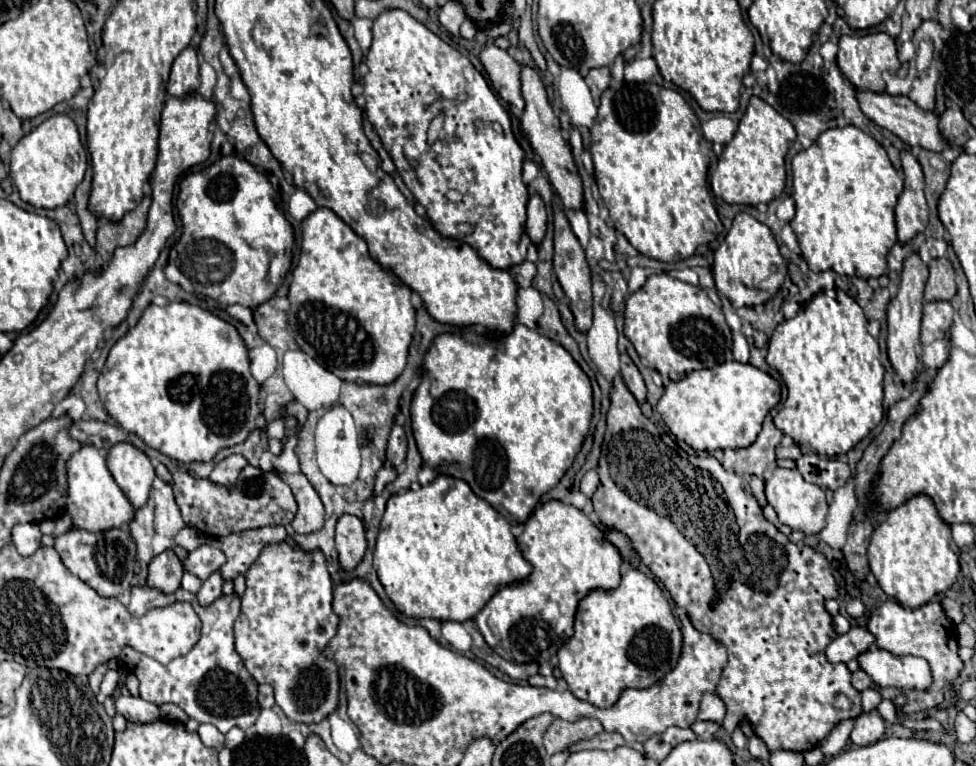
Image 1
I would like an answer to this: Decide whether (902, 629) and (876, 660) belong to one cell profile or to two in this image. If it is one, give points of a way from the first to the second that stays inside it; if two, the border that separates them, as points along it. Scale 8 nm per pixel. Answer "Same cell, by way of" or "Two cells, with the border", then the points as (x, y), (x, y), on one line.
Two cells, with the border (933, 678), (930, 664), (923, 657), (916, 657), (911, 655), (899, 656), (894, 655), (891, 651), (886, 651), (885, 649), (877, 648)

